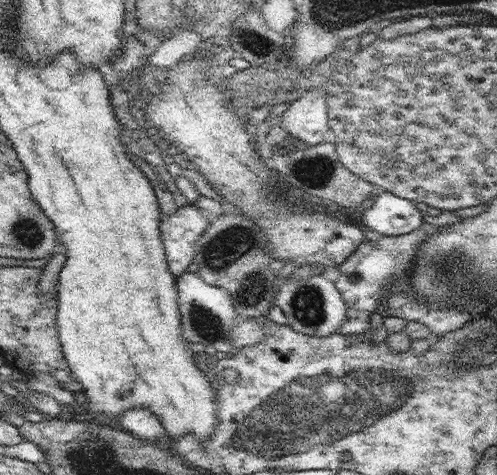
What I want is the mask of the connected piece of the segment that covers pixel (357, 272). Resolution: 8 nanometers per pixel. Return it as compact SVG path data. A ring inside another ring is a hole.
M423 226L414 229L409 233L401 235L401 237L381 237L381 239L373 239L361 242L359 247L338 266L340 276L337 279L336 288L343 296L347 304L347 319L341 328L338 329L343 334L363 334L366 330L371 330L371 315L377 311L377 305L381 301L381 291L385 285L389 285L395 275L401 275L403 269L409 267L411 259L415 257L415 253L419 246L428 238L431 232L437 232L439 226Z

